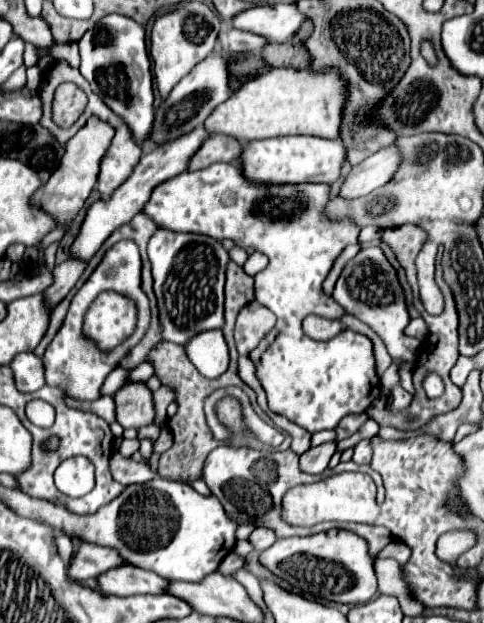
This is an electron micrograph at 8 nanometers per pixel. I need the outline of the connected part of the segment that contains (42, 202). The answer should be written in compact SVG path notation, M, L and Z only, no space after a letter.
M91 116L87 120L87 124L67 142L61 164L51 174L47 184L43 184L43 186L39 186L39 190L35 190L35 194L31 198L31 206L39 206L41 210L47 210L47 214L57 222L57 226L69 228L73 218L83 210L85 200L97 182L99 162L101 162L105 150L109 148L113 136L115 136L115 130L107 122L103 122L97 116Z

